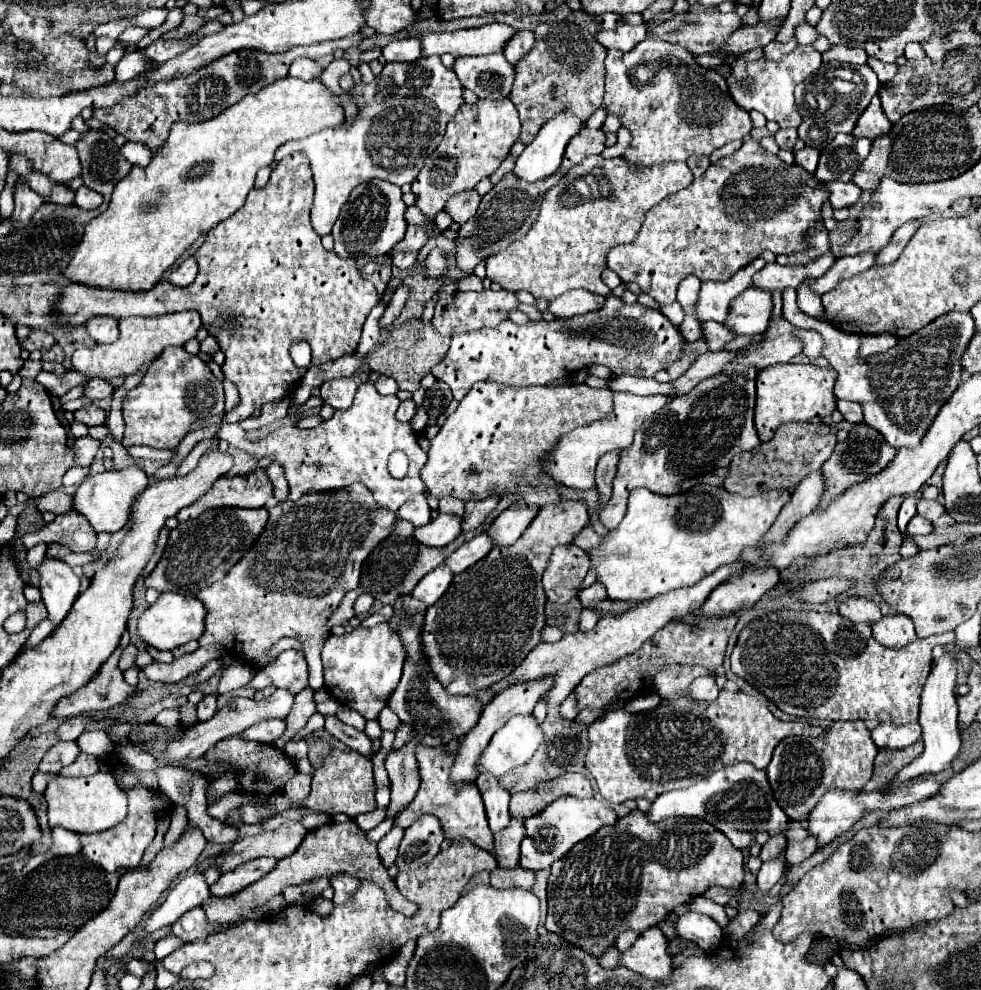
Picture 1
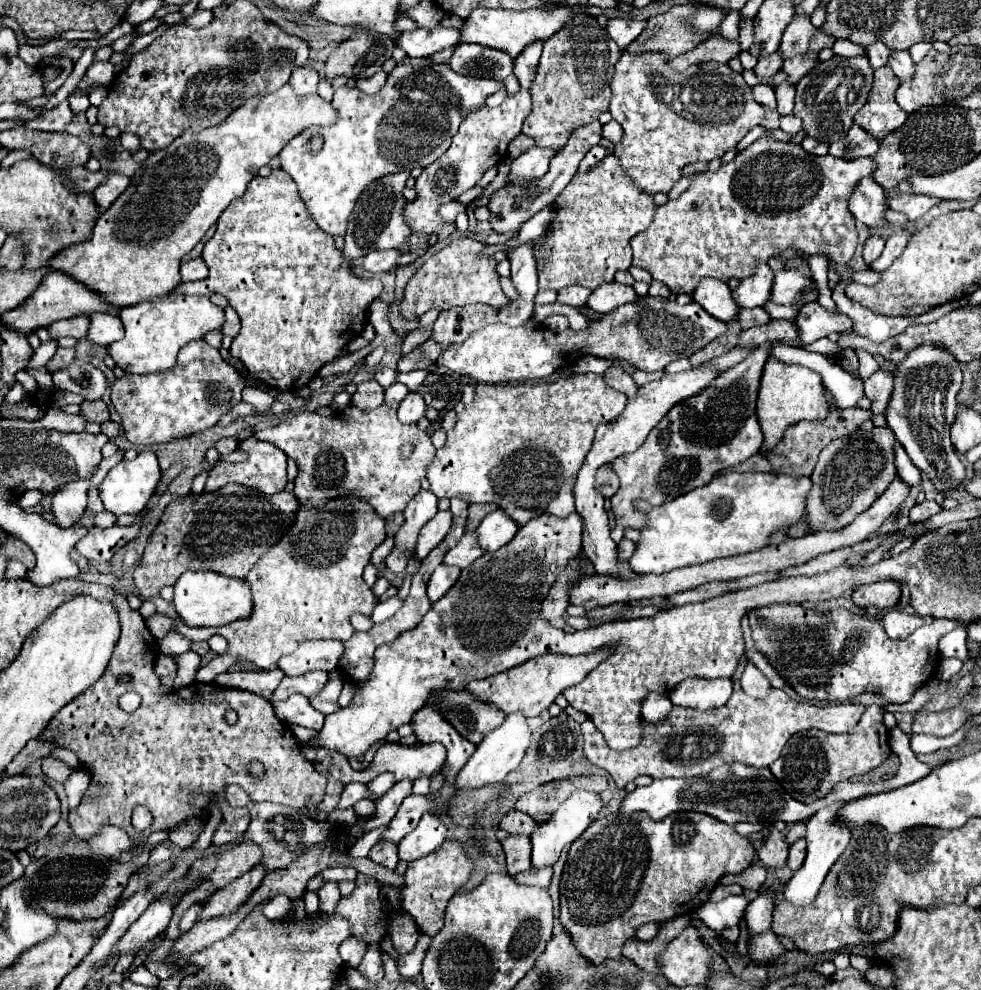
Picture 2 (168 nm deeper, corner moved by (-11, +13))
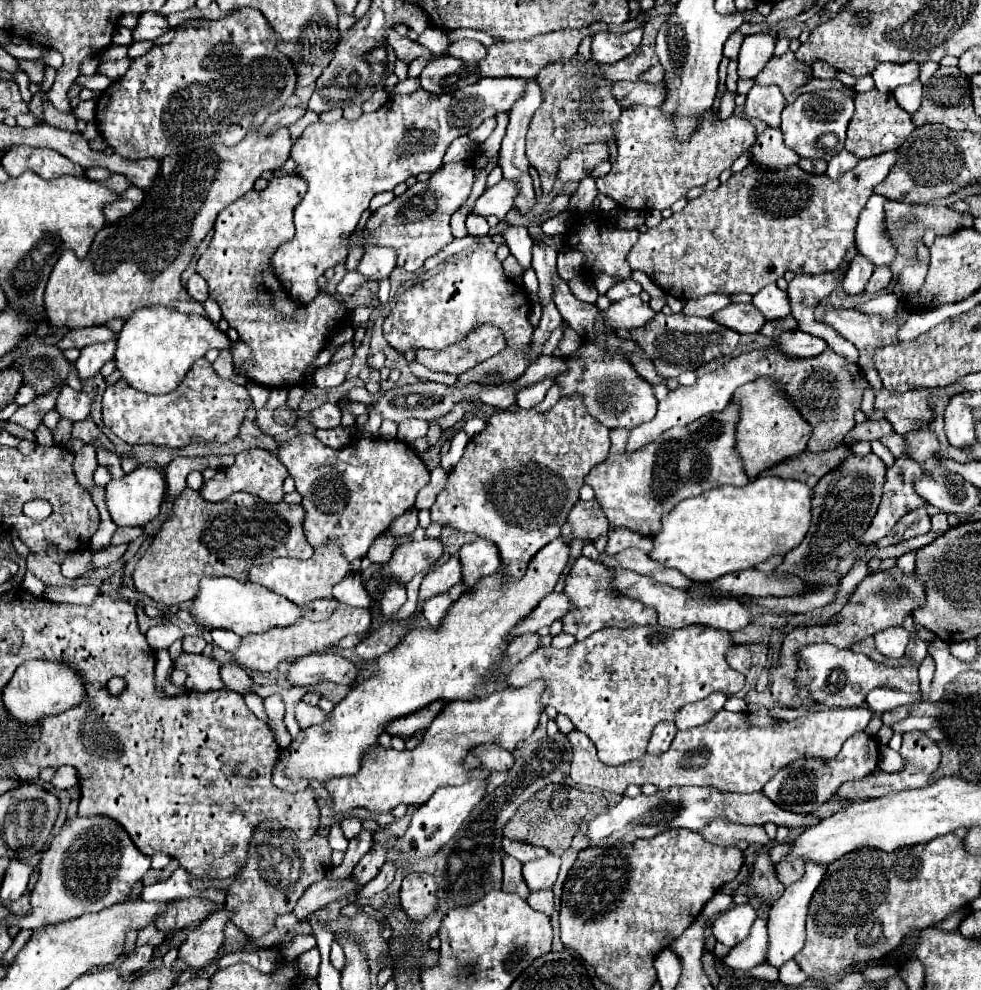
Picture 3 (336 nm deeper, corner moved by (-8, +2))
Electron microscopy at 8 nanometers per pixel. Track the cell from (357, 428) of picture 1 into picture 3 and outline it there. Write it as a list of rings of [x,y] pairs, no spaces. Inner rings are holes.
[[[301,434],[297,438],[291,438],[279,446],[277,458],[287,466],[291,478],[295,480],[297,492],[303,496],[303,508],[307,510],[303,528],[305,528],[305,538],[307,542],[317,548],[317,546],[327,546],[335,544],[341,548],[343,556],[347,560],[357,560],[367,554],[371,542],[381,536],[391,522],[405,514],[407,510],[413,508],[417,492],[429,482],[429,470],[421,462],[421,458],[403,442],[399,440],[383,440],[377,438],[359,438],[359,448],[353,444],[333,450],[323,446],[315,436]]]

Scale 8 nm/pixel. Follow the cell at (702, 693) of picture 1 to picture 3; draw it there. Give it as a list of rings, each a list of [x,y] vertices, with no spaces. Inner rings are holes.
[[[711,692],[705,700],[687,704],[685,708],[681,708],[681,712],[677,712],[675,724],[679,730],[687,730],[687,728],[695,728],[701,726],[705,722],[709,722],[725,704],[727,696],[721,692]]]

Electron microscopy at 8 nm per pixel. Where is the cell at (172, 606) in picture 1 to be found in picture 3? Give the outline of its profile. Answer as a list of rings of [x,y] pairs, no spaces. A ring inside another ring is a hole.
[[[205,578],[201,580],[199,592],[193,598],[193,608],[189,610],[201,630],[213,630],[213,628],[223,628],[223,630],[233,630],[239,636],[247,634],[261,634],[265,630],[271,630],[275,626],[291,626],[299,618],[309,618],[313,622],[321,622],[327,616],[333,614],[333,608],[337,608],[337,600],[313,600],[313,604],[307,604],[305,608],[285,600],[285,596],[279,596],[275,592],[269,592],[267,588],[253,584],[253,582],[237,582],[233,578]]]

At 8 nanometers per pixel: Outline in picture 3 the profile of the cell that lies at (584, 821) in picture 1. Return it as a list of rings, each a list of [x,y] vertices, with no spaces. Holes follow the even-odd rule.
[[[547,854],[545,858],[531,860],[523,864],[523,880],[529,886],[529,890],[553,888],[559,874],[559,866],[561,866],[561,860],[555,854]]]

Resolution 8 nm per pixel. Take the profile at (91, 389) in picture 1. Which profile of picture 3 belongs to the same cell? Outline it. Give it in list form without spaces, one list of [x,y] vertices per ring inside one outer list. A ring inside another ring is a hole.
[[[65,384],[65,388],[61,388],[55,410],[59,412],[61,418],[69,420],[69,422],[81,422],[89,416],[91,410],[91,400],[85,392],[75,392],[73,388],[69,388]]]

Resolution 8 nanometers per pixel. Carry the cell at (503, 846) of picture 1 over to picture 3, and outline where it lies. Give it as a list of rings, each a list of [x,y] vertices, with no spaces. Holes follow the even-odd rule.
[[[511,856],[503,858],[503,890],[519,894],[523,900],[529,898],[529,888],[521,874],[521,862]]]

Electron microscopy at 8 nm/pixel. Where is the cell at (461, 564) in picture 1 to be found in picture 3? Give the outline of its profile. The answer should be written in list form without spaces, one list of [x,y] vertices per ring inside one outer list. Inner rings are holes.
[[[451,556],[451,560],[447,564],[439,564],[433,572],[429,572],[423,578],[417,600],[421,604],[421,602],[429,600],[431,596],[447,592],[451,586],[455,586],[459,582],[461,582],[461,564],[459,564],[457,556]]]

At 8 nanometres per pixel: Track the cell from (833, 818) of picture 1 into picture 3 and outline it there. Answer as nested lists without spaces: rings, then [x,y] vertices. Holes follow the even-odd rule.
[[[807,862],[807,870],[805,876],[791,884],[789,888],[785,888],[783,896],[771,906],[769,910],[769,920],[767,920],[767,932],[769,932],[769,948],[767,948],[767,964],[781,968],[787,960],[791,960],[805,944],[805,918],[807,918],[807,908],[809,908],[809,900],[815,892],[815,888],[819,886],[821,878],[825,874],[825,866]]]

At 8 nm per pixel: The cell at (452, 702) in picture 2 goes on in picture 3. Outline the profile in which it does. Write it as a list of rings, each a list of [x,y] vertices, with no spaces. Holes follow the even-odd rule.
[[[487,744],[487,746],[479,746],[475,750],[475,754],[481,758],[483,766],[489,770],[503,770],[509,772],[513,768],[513,754],[499,748],[497,744]]]

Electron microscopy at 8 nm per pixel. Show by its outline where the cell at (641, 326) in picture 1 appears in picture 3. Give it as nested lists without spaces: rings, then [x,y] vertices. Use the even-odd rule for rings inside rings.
[[[659,312],[643,328],[631,330],[631,334],[633,334],[633,340],[653,360],[657,372],[663,378],[677,378],[679,374],[689,372],[689,370],[697,370],[701,364],[707,364],[715,358],[729,356],[739,344],[739,334],[733,332],[731,328],[725,328],[723,324],[717,324],[711,318],[685,316],[685,314],[665,316],[663,312]]]

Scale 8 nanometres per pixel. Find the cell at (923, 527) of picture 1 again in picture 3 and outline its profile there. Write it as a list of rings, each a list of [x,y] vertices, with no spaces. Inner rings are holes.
[[[925,516],[925,518],[913,522],[913,524],[905,530],[903,540],[909,540],[909,538],[915,538],[915,536],[921,536],[921,534],[925,534],[925,532],[929,532],[929,516]]]

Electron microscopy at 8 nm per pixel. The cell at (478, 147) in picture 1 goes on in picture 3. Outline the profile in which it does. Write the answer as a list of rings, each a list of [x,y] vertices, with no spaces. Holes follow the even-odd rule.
[[[471,162],[445,164],[431,176],[431,180],[409,186],[407,192],[395,196],[393,202],[377,208],[369,216],[363,230],[359,230],[359,234],[357,232],[349,234],[347,242],[359,236],[365,252],[373,246],[389,246],[397,252],[397,266],[405,268],[407,272],[417,272],[421,270],[427,258],[435,256],[449,242],[453,242],[449,220],[467,202],[473,182],[475,182],[475,174]]]

